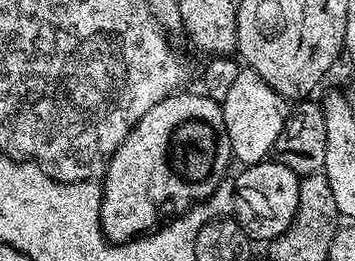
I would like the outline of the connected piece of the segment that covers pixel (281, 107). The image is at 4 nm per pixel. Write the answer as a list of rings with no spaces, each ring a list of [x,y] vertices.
[[[242,68],[222,105],[226,120],[226,136],[230,136],[233,159],[237,163],[240,162],[241,167],[265,161],[272,153],[274,140],[278,140],[278,132],[282,132],[288,119],[289,99],[274,92],[274,88],[270,88],[270,84],[266,84],[266,80],[258,76],[258,72]]]

